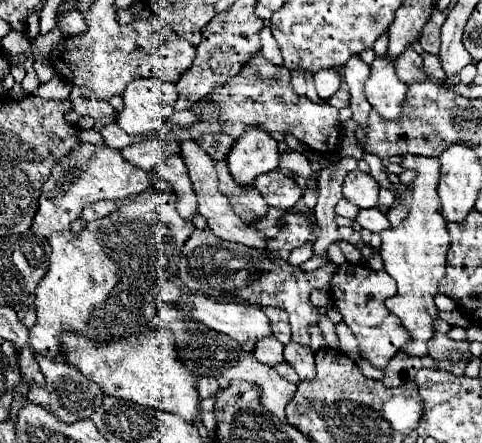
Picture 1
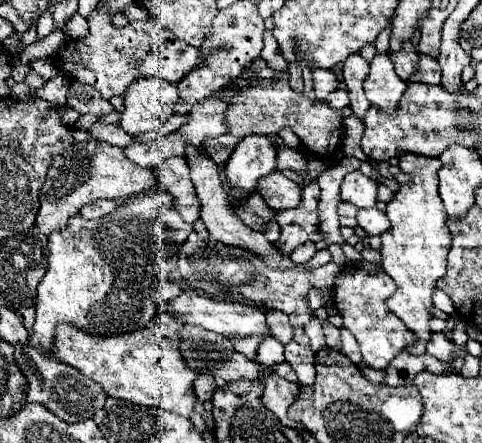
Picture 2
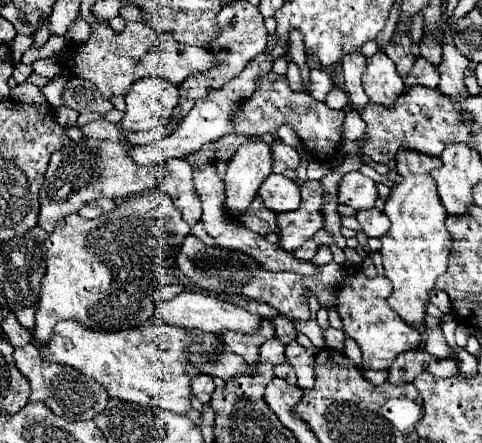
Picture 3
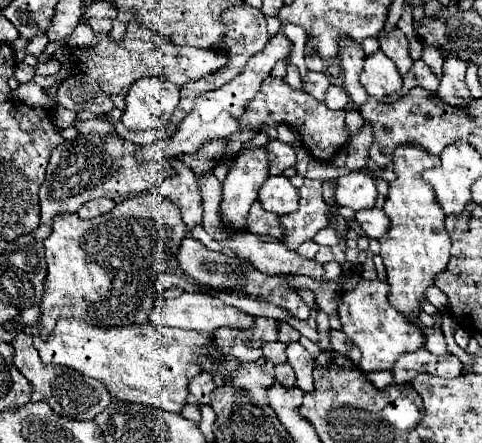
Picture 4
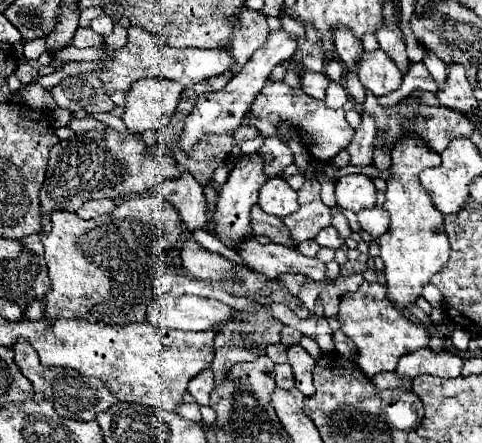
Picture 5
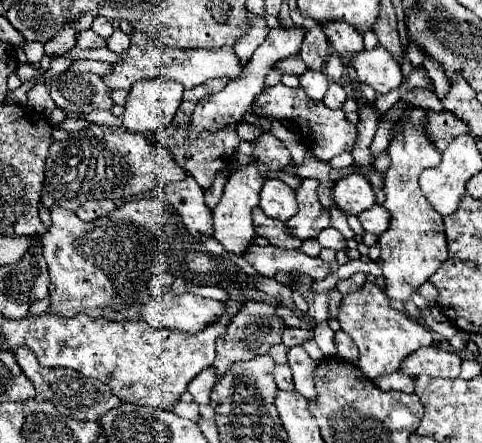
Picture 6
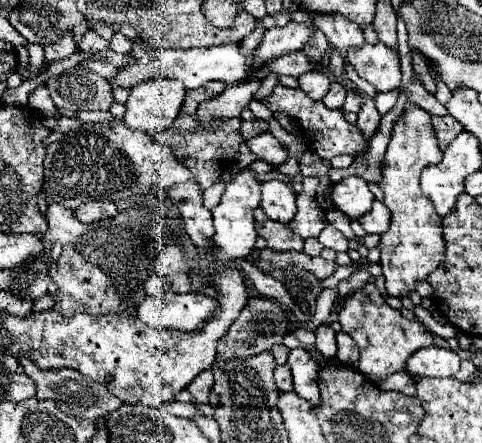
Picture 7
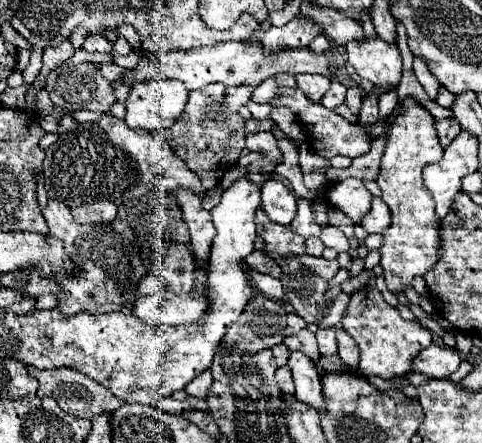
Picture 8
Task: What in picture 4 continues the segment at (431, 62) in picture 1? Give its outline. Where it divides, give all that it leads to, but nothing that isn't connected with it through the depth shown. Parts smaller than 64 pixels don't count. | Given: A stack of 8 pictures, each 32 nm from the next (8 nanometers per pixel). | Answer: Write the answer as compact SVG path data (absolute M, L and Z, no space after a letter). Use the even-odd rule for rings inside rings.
M418 60L418 62L412 64L412 68L408 70L408 74L404 76L402 88L398 90L398 94L388 96L388 102L394 102L394 100L406 96L406 94L408 94L412 88L416 88L416 86L420 86L420 88L424 88L424 90L430 90L430 92L436 92L436 88L438 88L438 78L430 72L430 68L428 68L422 60Z

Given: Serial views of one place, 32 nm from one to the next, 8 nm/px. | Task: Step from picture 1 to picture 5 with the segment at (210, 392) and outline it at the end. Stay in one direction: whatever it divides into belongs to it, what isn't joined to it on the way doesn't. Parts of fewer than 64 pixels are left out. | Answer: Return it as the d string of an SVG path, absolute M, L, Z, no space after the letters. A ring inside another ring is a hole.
M206 368L202 370L198 376L194 376L188 384L188 392L194 396L194 400L200 404L200 406L206 406L208 400L210 400L210 392L212 388L216 386L214 382L214 372L212 368Z

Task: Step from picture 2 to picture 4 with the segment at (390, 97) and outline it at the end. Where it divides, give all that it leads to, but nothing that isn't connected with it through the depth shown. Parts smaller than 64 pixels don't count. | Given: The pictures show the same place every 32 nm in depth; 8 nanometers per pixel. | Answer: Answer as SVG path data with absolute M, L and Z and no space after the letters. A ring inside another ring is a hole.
M376 50L374 54L364 58L360 82L370 96L382 102L384 96L396 92L402 86L402 76L390 58L382 50Z

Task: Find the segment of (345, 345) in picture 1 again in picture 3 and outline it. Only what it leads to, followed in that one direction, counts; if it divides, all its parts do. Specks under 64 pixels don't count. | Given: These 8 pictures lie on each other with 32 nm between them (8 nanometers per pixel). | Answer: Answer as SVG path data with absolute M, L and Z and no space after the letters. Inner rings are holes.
M346 336L346 352L344 352L356 366L360 366L360 360L362 360L362 352L360 352L360 348L358 348L358 344L350 338L350 336Z

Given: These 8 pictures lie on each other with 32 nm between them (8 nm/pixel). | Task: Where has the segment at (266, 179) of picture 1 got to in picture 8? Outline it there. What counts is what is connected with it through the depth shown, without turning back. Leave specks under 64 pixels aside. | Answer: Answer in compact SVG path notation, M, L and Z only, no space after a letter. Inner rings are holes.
M282 182L262 184L262 210L276 224L290 224L296 216L296 198L286 190Z

